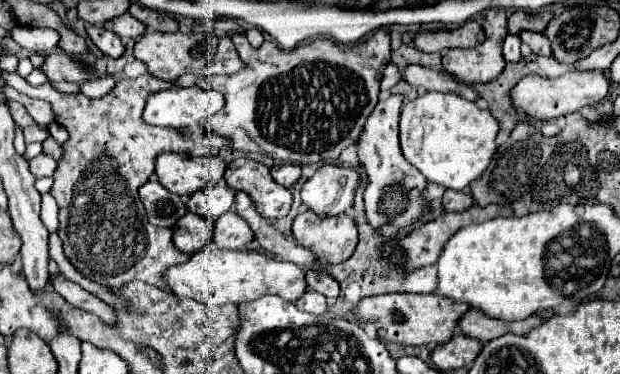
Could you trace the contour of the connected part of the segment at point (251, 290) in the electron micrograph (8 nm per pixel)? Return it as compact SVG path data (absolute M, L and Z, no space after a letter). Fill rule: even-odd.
M206 246L192 254L188 262L166 270L166 282L176 296L190 298L206 306L242 304L266 294L278 294L284 300L296 302L306 292L306 272L296 264L276 260L260 252L224 250L216 246ZM242 280L248 284L246 290L242 290Z

